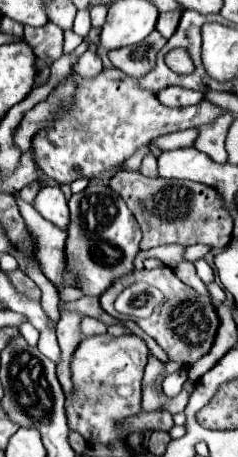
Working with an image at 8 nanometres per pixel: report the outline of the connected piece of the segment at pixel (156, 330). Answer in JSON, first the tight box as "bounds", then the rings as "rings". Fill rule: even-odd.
{"bounds":[133,267,219,365],"rings":[[[169,267],[151,269],[151,271],[147,271],[147,269],[135,271],[133,281],[141,281],[141,279],[149,279],[149,285],[163,289],[165,303],[161,307],[157,307],[151,317],[135,321],[135,323],[147,335],[151,335],[161,347],[167,349],[167,355],[171,361],[179,361],[183,365],[193,365],[199,357],[203,357],[211,349],[217,327],[219,327],[219,319],[217,319],[211,299],[199,295],[191,287],[187,287],[183,281],[179,281],[177,275],[173,273],[173,269],[169,269]],[[179,307],[181,307],[181,313],[179,313]]]}

